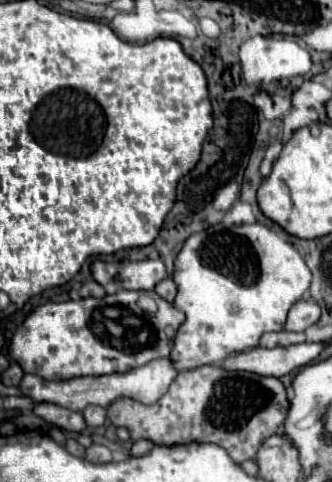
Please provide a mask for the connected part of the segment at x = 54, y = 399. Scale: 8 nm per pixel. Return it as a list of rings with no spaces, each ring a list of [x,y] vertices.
[[[161,359],[161,361],[151,361],[149,365],[137,367],[127,373],[113,373],[113,375],[101,375],[101,377],[75,377],[73,381],[45,381],[43,377],[37,375],[25,375],[19,389],[23,389],[25,395],[29,395],[37,403],[57,403],[61,407],[73,409],[73,411],[83,411],[87,405],[101,405],[109,407],[117,399],[135,399],[145,405],[153,405],[153,401],[161,399],[169,385],[175,381],[179,371],[173,367],[171,359]]]

